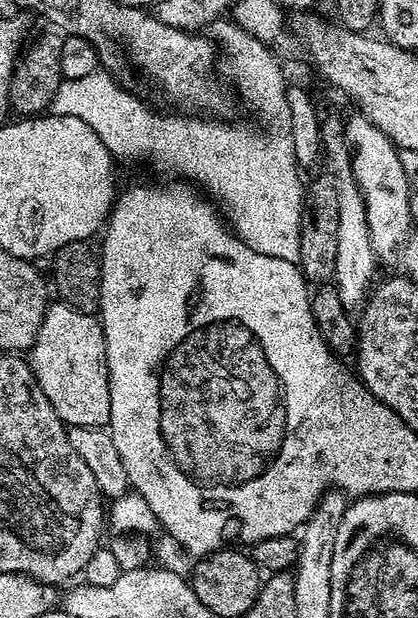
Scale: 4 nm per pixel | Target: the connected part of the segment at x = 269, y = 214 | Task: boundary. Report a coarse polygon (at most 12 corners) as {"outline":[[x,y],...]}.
{"outline":[[209,26],[259,125],[158,113],[106,71],[50,112],[217,203],[239,240],[298,262],[305,181],[276,54]]}

